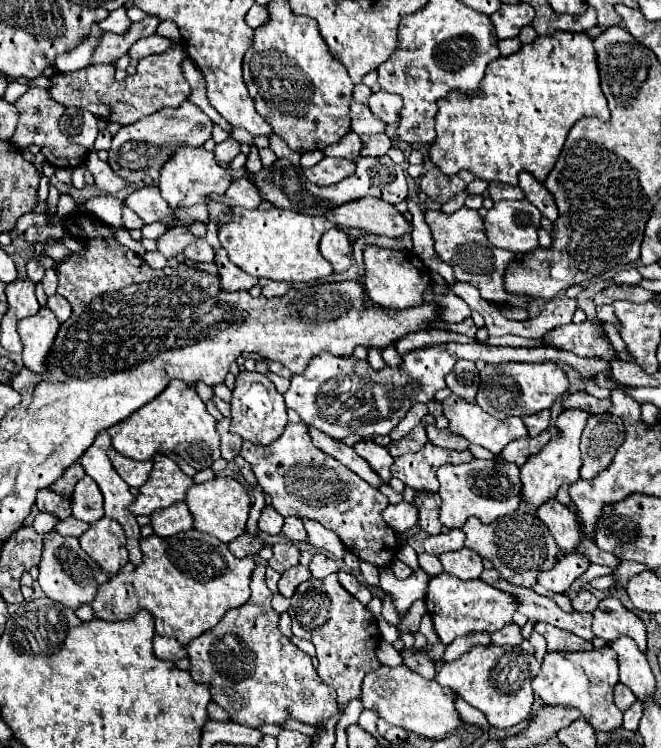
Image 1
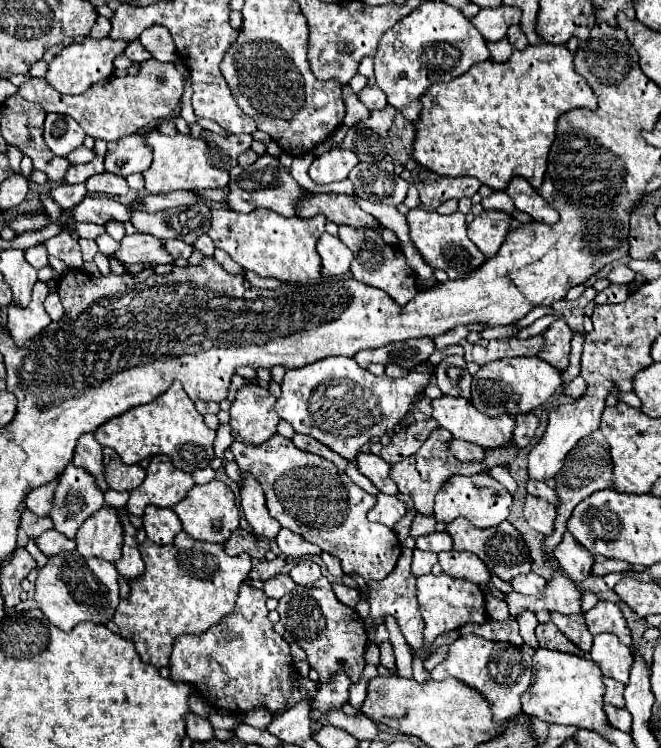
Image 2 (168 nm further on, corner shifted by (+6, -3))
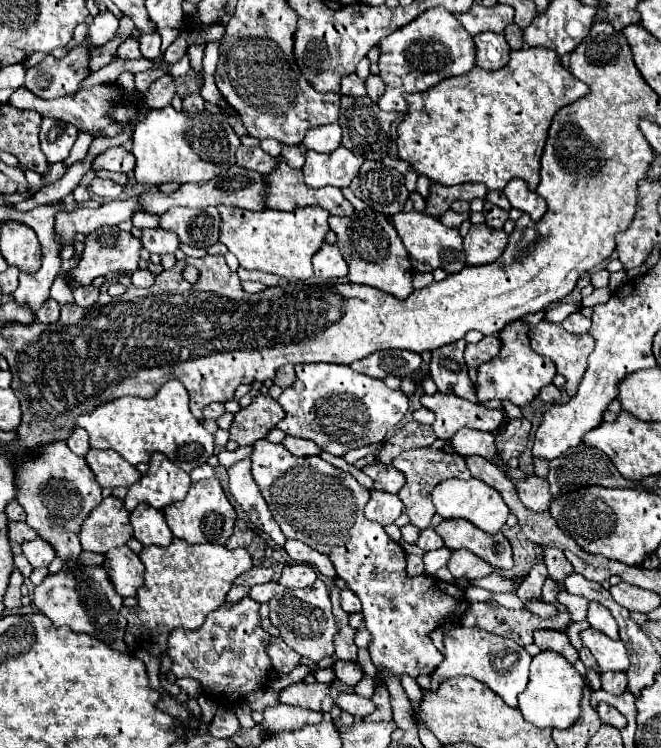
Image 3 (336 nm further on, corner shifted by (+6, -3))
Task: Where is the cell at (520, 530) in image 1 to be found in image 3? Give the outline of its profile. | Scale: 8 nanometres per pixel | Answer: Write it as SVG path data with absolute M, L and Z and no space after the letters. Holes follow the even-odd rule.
M442 520L434 530L442 536L446 548L450 550L466 548L480 556L484 562L492 564L494 568L514 568L514 552L502 532L488 534L468 520Z

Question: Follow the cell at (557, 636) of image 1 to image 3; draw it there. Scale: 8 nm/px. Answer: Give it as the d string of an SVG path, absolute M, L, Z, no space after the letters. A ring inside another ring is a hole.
M538 630L538 632L534 632L534 644L540 650L552 650L552 652L562 654L572 664L578 660L578 652L570 644L570 640L568 640L568 636L564 632L558 632L558 630Z

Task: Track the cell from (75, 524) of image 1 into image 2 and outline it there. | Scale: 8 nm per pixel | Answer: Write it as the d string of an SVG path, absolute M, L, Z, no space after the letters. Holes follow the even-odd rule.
M50 530L50 532L44 532L40 534L36 540L36 546L42 550L44 556L56 556L60 552L68 552L68 550L74 550L76 548L76 542L64 538L62 534L58 534L56 530Z

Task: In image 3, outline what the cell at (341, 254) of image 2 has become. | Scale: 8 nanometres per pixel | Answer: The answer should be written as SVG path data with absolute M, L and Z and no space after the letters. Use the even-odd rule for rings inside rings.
M324 242L318 254L314 254L314 274L318 278L342 278L348 274L348 264L344 262L336 244Z

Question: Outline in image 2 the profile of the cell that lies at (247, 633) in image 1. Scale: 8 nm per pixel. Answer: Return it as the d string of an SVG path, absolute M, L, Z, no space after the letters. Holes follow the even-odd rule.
M248 584L240 586L236 606L226 618L222 618L222 622L216 622L202 634L178 636L170 656L170 678L174 682L194 684L210 706L234 714L260 706L276 712L284 706L292 708L304 696L314 698L318 684L300 678L300 688L296 690L290 684L292 672L294 660L290 646L268 620L266 594Z

